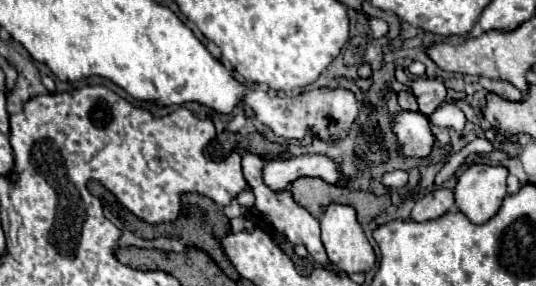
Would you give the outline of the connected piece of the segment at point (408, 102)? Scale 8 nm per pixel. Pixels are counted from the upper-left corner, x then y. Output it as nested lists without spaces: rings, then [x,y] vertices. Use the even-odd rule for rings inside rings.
[[[408,90],[398,94],[398,104],[400,104],[400,108],[404,108],[404,110],[412,110],[412,112],[416,112],[416,110],[418,110],[416,98],[414,98],[414,96],[412,96]]]

